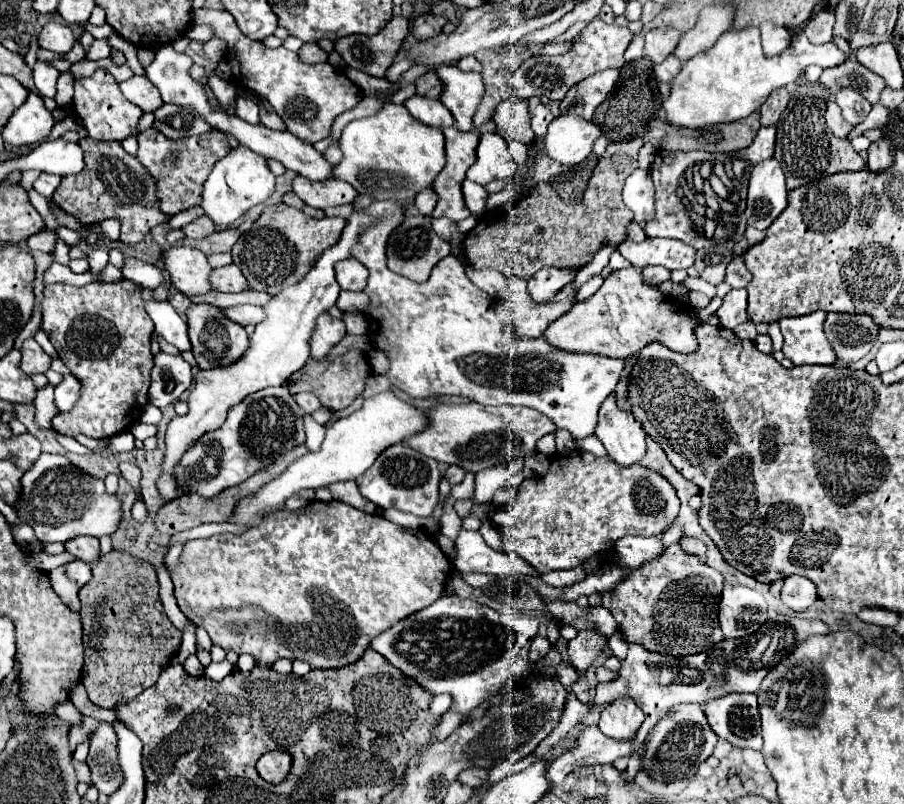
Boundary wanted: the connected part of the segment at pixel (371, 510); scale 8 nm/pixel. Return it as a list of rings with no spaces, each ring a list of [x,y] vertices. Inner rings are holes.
[[[337,482],[335,486],[329,486],[331,494],[335,500],[341,500],[345,504],[351,504],[357,510],[363,510],[367,514],[375,514],[377,506],[369,500],[365,500],[359,492],[357,492],[357,484],[355,482]]]

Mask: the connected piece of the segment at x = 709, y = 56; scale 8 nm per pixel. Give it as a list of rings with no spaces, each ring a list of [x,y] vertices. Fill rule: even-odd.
[[[757,28],[727,30],[725,34],[721,34],[721,38],[715,42],[715,46],[711,46],[711,50],[707,50],[703,54],[697,54],[695,58],[687,60],[687,64],[675,76],[675,80],[671,82],[671,94],[663,102],[665,122],[669,122],[673,126],[679,126],[679,128],[705,128],[705,126],[743,120],[751,112],[755,112],[769,98],[769,94],[775,88],[781,88],[781,86],[789,84],[789,82],[795,82],[801,68],[807,68],[811,64],[817,64],[821,68],[833,68],[833,66],[843,64],[845,60],[847,60],[847,52],[837,48],[835,42],[827,42],[827,44],[817,46],[817,44],[811,44],[803,32],[797,32],[793,36],[791,46],[787,50],[783,50],[783,54],[767,58],[763,54],[763,50],[761,50],[761,38],[759,38]]]

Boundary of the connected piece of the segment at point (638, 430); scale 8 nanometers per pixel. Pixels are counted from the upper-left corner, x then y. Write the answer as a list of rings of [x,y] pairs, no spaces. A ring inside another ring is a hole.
[[[607,396],[599,410],[599,426],[595,436],[603,442],[609,458],[621,466],[639,464],[647,454],[645,432],[631,412],[623,412],[615,404],[615,396]]]

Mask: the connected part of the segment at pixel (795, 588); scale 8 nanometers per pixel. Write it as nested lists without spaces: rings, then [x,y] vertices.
[[[787,576],[783,590],[781,590],[781,600],[791,608],[791,610],[807,610],[813,606],[819,596],[817,596],[817,586],[815,582],[809,582],[809,578],[803,576]]]

